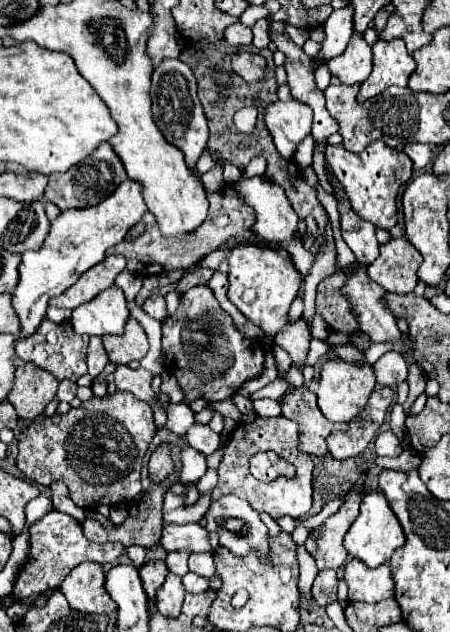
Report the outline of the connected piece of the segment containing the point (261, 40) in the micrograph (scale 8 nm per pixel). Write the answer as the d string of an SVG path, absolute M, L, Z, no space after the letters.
M267 18L257 20L255 26L253 26L253 46L255 46L257 50L267 48L269 42L271 42L271 40L269 40L269 34L267 34L267 28L269 28L269 20L267 20Z

